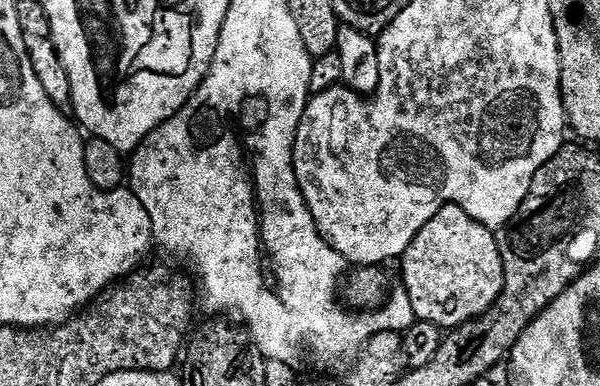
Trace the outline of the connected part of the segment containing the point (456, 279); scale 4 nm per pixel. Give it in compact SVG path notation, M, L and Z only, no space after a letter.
M447 204L441 210L437 210L437 214L433 214L433 218L429 218L425 222L425 226L421 226L421 230L413 238L413 242L409 242L409 246L401 253L401 265L403 264L403 288L407 291L407 300L411 303L411 308L415 311L414 319L425 323L435 323L442 330L452 330L459 328L462 324L468 323L479 316L483 316L497 302L497 298L503 289L503 263L501 262L501 254L499 253L499 241L496 233L490 228L486 228L481 222L473 219L468 212L461 210L461 206L456 204Z

